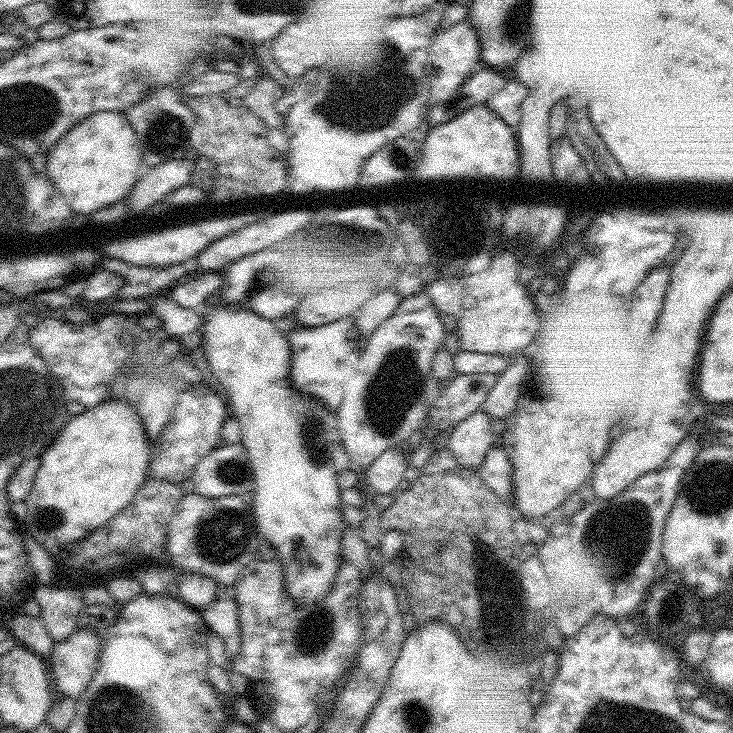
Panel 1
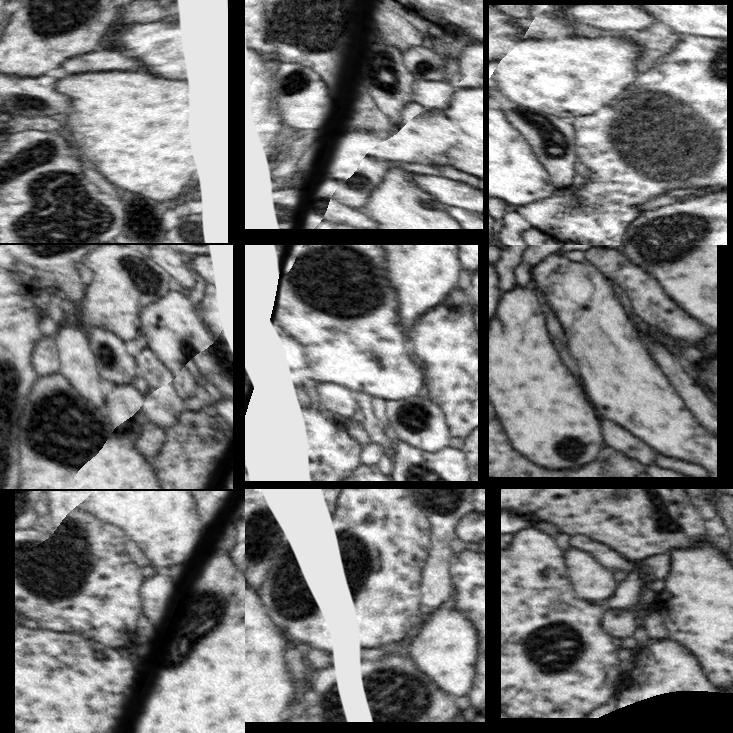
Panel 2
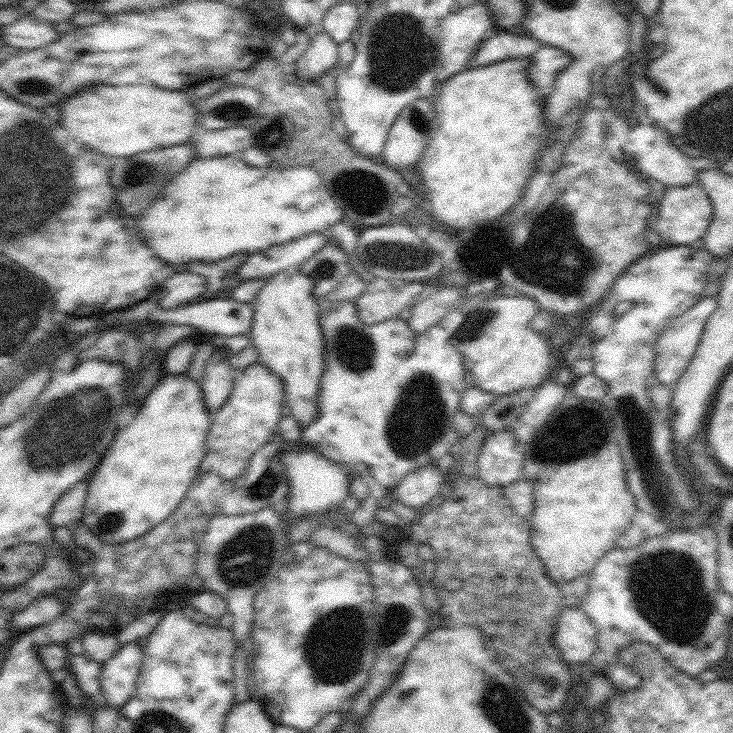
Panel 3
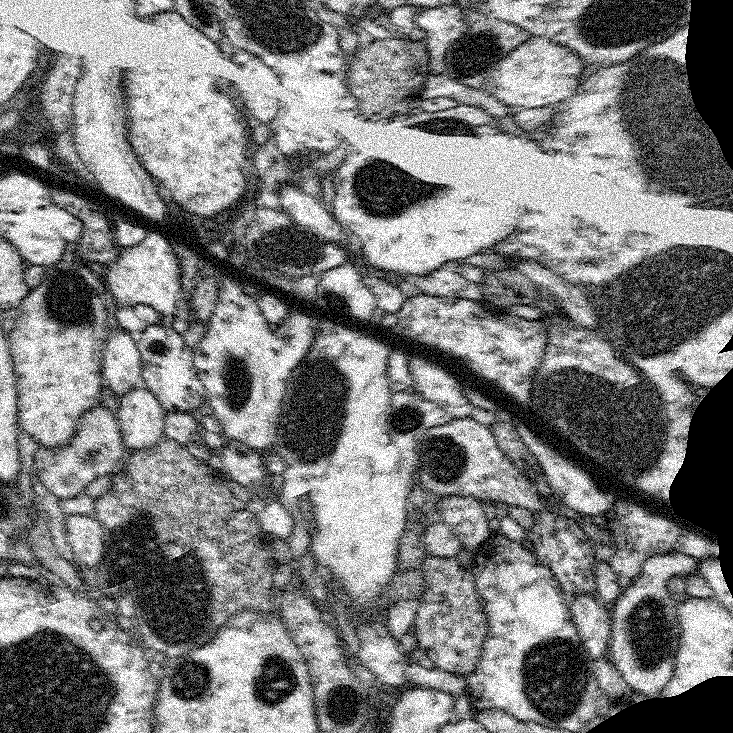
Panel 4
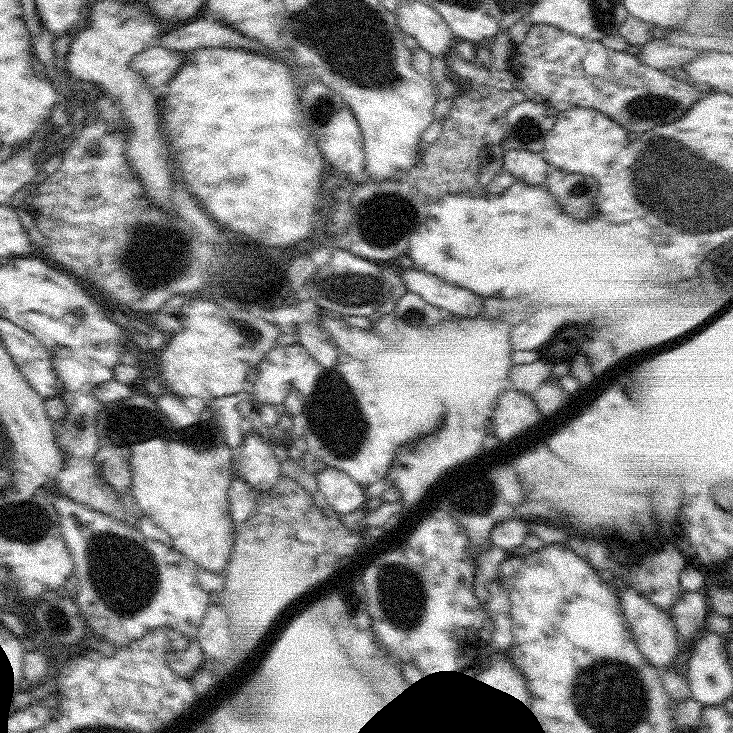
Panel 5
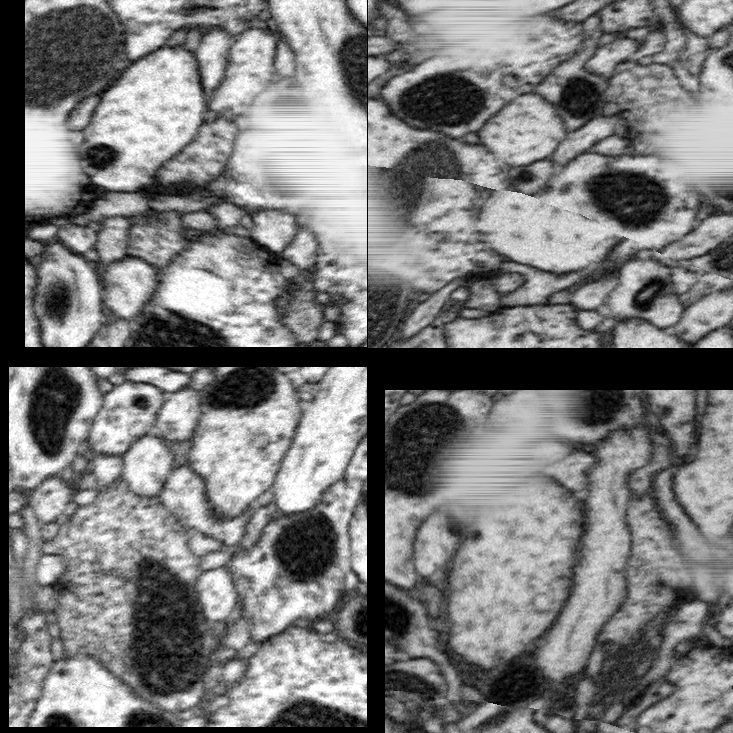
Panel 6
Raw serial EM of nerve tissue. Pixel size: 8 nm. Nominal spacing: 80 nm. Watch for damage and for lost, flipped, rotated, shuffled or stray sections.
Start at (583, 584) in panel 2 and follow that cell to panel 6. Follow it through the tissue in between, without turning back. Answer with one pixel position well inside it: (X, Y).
(125, 285)

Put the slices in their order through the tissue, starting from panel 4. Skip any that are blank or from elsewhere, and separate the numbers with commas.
4, 6, 1, 5, 3, 2

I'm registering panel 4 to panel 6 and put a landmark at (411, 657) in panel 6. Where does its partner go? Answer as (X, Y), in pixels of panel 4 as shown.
(277, 205)

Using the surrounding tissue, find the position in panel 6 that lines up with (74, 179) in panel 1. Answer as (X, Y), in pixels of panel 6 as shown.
(501, 140)

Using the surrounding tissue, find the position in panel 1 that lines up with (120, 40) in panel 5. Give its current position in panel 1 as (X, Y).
(536, 60)

